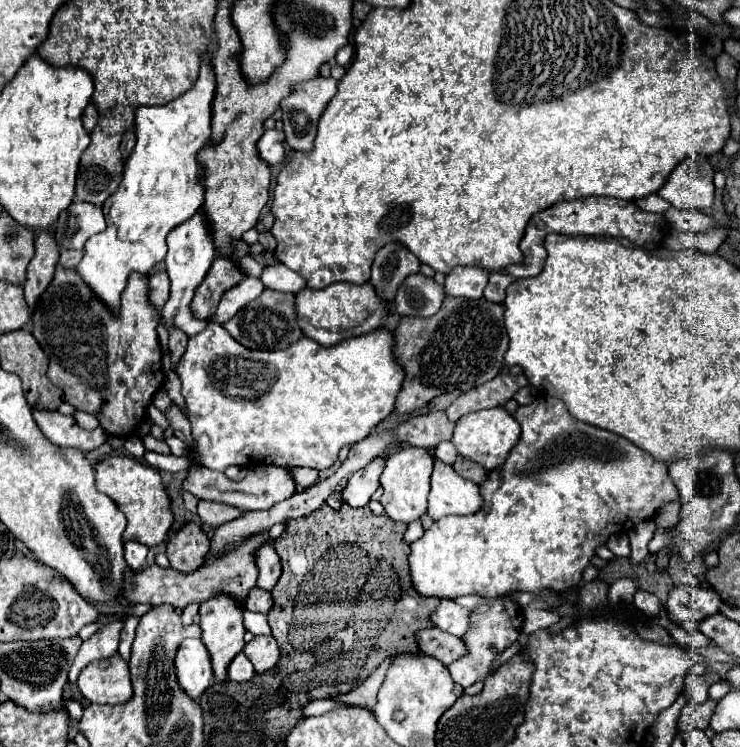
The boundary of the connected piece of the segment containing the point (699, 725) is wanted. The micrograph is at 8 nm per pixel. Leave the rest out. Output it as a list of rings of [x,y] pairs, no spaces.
[[[707,699],[703,705],[689,703],[681,713],[679,729],[707,729],[715,707],[717,703],[713,699]]]

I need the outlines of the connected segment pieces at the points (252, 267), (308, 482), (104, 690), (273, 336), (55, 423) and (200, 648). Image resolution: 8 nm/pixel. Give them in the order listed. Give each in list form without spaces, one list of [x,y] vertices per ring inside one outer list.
[[[251,255],[243,257],[243,259],[239,261],[239,267],[241,267],[241,271],[243,271],[243,275],[245,275],[245,277],[259,277],[259,275],[261,275],[261,271],[263,271],[263,265],[261,265],[261,263],[257,263]]]
[[[291,469],[293,471],[293,477],[297,477],[297,487],[311,487],[313,483],[317,483],[317,477],[319,477],[319,471],[317,469]]]
[[[119,653],[87,665],[77,679],[77,687],[91,703],[121,705],[133,697],[131,673]]]
[[[265,289],[261,297],[245,305],[235,313],[233,319],[229,319],[223,325],[229,335],[239,341],[247,349],[261,349],[261,351],[275,351],[275,349],[285,349],[299,341],[303,337],[301,329],[297,327],[297,317],[295,317],[295,295],[293,293],[279,293]]]
[[[33,407],[33,417],[39,425],[39,429],[45,433],[45,437],[59,445],[59,447],[75,447],[83,453],[93,451],[107,443],[107,433],[97,427],[93,431],[85,431],[77,425],[73,417],[61,415],[59,411],[49,411],[49,409],[37,409]]]
[[[185,639],[175,657],[177,683],[193,701],[199,701],[203,691],[213,683],[213,669],[207,647],[201,639]]]

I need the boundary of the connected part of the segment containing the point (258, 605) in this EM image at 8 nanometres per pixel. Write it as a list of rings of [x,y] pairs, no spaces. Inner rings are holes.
[[[259,587],[253,589],[249,593],[249,599],[247,599],[247,605],[245,605],[249,611],[253,613],[263,613],[267,615],[271,611],[271,593],[269,591],[261,591]]]

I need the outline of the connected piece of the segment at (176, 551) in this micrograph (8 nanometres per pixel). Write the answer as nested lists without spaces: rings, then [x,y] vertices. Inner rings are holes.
[[[187,523],[167,543],[167,557],[173,569],[181,573],[193,573],[195,569],[199,569],[207,553],[209,537],[197,523]]]

